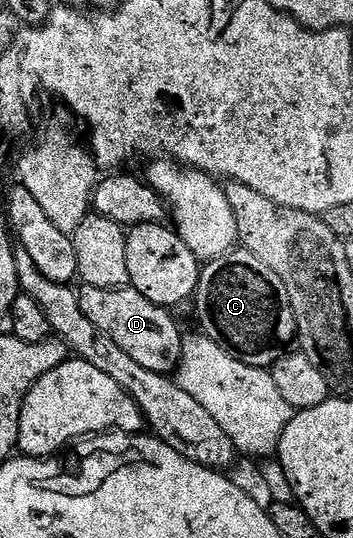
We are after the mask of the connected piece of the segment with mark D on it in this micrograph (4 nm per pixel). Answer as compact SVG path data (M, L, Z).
M84 285L78 296L82 311L86 311L86 317L103 333L108 333L110 339L114 339L114 343L122 347L122 351L142 363L142 367L168 375L179 366L185 334L180 333L175 319L168 314L171 312L165 306L156 305L146 299L146 295L131 287L107 289Z

